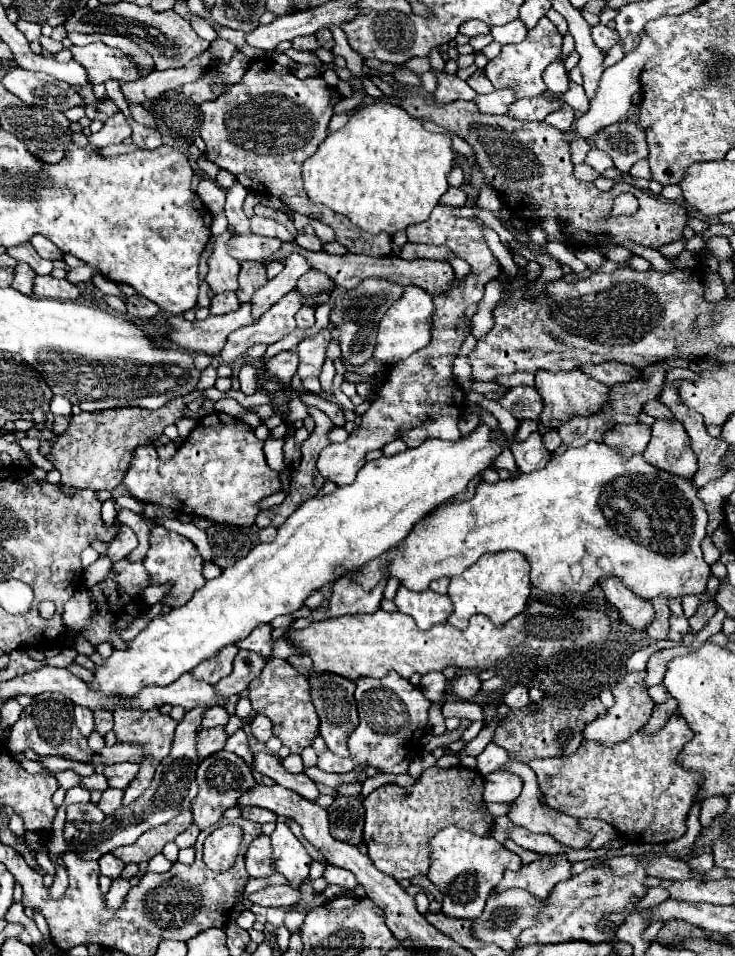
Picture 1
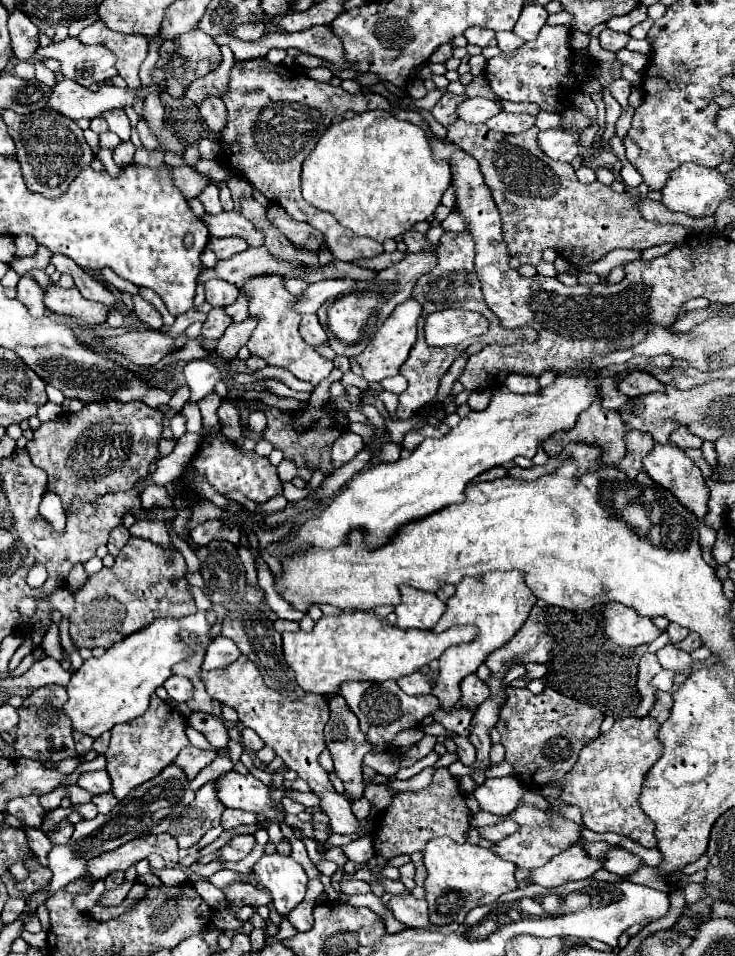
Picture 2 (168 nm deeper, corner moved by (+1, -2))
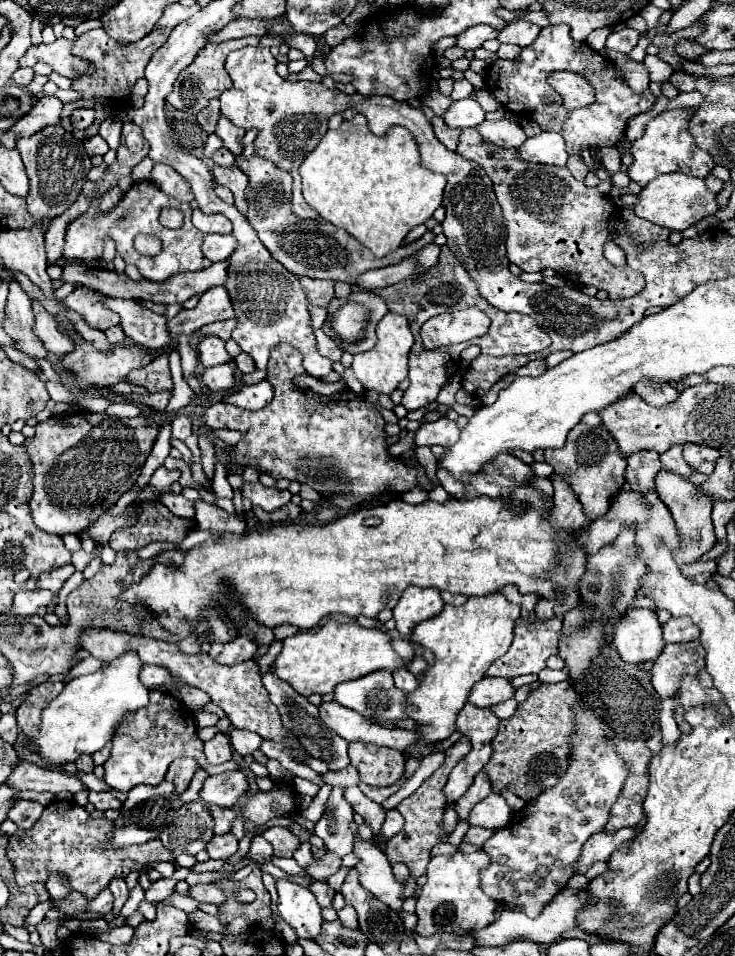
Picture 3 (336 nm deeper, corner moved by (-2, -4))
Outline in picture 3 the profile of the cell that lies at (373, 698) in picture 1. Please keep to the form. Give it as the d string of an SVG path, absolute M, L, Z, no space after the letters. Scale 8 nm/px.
M372 672L372 676L362 676L360 680L350 680L350 682L342 682L334 688L334 700L340 702L342 706L356 710L358 714L366 716L368 720L386 726L386 728L394 728L396 722L408 718L404 714L404 692L398 690L394 686L394 678L392 672Z

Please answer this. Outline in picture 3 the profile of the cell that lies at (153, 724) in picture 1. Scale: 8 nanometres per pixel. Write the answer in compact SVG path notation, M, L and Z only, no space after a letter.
M150 690L150 704L124 716L124 722L120 722L120 728L116 728L112 736L112 754L104 762L104 782L120 792L130 792L140 784L156 786L164 780L168 766L176 758L184 756L196 758L209 775L239 769L233 758L221 765L210 764L202 752L202 740L196 734L194 712L172 694Z

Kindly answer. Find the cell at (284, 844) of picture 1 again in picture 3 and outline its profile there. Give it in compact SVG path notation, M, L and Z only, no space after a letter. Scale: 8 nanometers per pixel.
M278 880L278 912L296 930L300 938L316 940L320 936L322 916L314 894L308 888Z

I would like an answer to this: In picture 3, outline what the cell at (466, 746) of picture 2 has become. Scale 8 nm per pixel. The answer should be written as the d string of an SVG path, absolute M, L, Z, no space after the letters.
M334 700L320 704L320 718L330 730L334 730L346 742L360 740L360 742L370 742L376 746L396 748L400 752L404 752L408 746L416 742L416 734L412 730L384 728L380 724L366 720L358 712L344 708L342 704Z

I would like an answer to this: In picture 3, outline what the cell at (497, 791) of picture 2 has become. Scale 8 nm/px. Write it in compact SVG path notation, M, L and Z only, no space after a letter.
M490 794L480 804L476 804L476 808L472 808L468 822L470 826L500 830L510 824L510 818L512 818L512 810L508 808L506 800L498 794Z

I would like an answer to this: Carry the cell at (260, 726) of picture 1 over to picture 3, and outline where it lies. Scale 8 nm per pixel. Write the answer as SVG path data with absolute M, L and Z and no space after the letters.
M236 728L230 730L230 744L240 756L246 756L246 754L252 754L254 750L258 750L260 742L262 742L262 738L254 732L236 730Z

